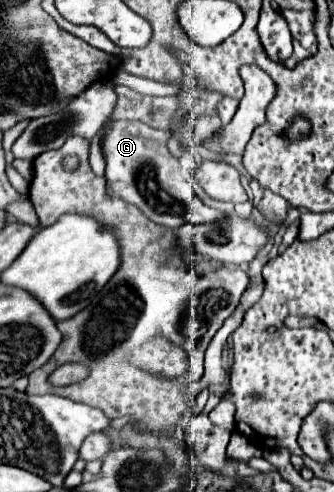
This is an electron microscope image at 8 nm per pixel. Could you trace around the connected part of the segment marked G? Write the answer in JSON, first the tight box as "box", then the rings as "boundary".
{"box":[103,120,225,228],"boundary":[[[111,120],[103,130],[103,152],[107,160],[107,190],[111,196],[119,196],[135,206],[139,206],[145,216],[161,226],[181,228],[187,222],[203,224],[211,220],[219,220],[225,214],[205,206],[195,192],[179,178],[179,162],[167,150],[169,132],[153,130],[143,122],[127,122],[127,120]]]}

